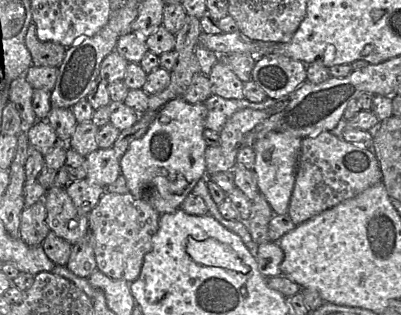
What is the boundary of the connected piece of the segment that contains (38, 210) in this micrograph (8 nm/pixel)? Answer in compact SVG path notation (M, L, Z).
M43 200L25 207L21 213L18 238L29 246L40 246L49 232Z

